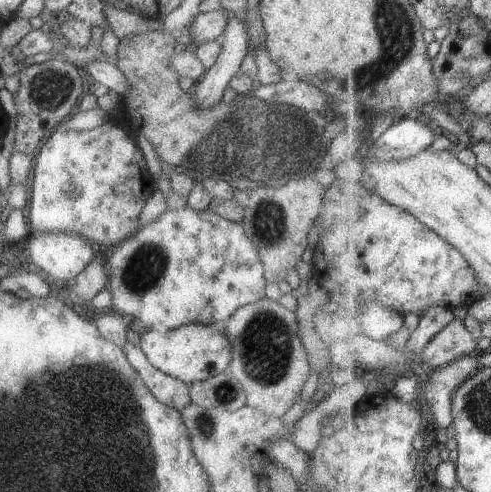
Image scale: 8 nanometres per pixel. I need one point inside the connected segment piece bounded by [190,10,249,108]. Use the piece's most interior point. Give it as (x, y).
(208, 91)

